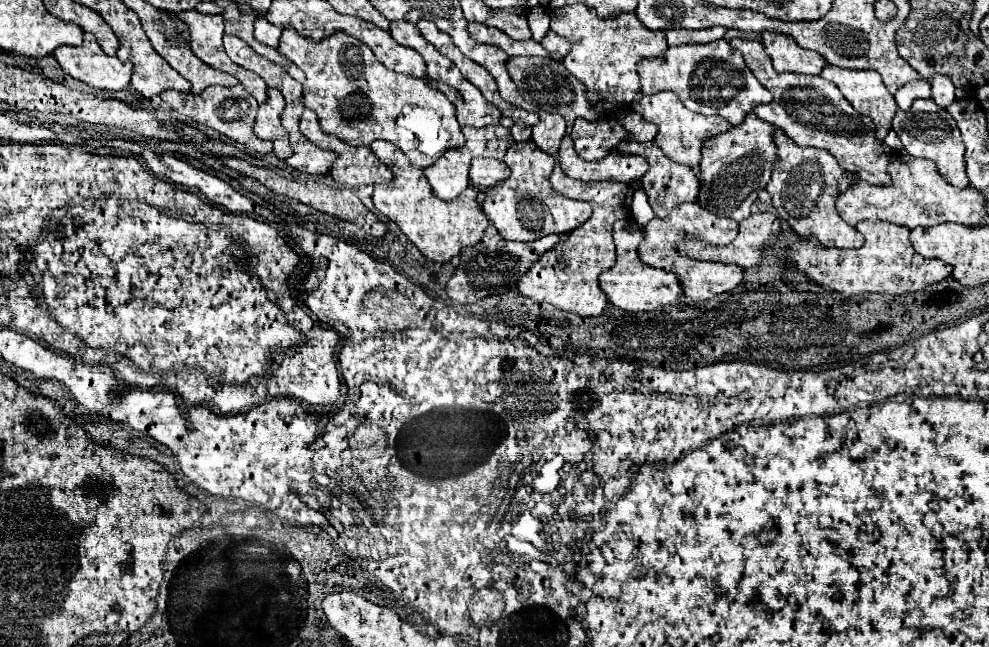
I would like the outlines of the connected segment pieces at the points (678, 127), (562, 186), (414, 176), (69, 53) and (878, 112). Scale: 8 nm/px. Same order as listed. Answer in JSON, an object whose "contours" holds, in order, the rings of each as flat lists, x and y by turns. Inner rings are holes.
{"contours":[[[664,91,660,95,642,95,640,99,634,101,634,111,640,113,646,121,658,125,658,135,654,139,654,143,658,143,658,147,676,163,684,163,688,167,698,169,700,163,700,155,702,155,702,141,716,137,724,131,730,129,730,123,722,117,706,117,706,115,698,115,692,113,690,109,686,109,680,101,680,97,676,97,670,91]],[[558,163,550,175,550,185,554,191,562,193,568,199,590,203,594,213,588,223,570,231,564,243,554,245,544,255,540,255,538,261,532,263,530,271,526,271,516,284,518,291,522,291,520,295,536,303,546,301,554,307,578,313,582,317,596,317,604,311,608,303,606,295,600,291,599,276,602,271,610,269,616,261,612,225,614,221,628,217,628,215,622,215,622,199,632,199,632,187,626,183,608,183,608,181,586,181,586,183,576,181,564,175],[564,273,570,273,570,275,564,275]],[[374,141,370,145,370,151,394,173,392,183,374,187,372,203,382,215,386,215,390,221,394,221,402,229,402,233,420,249,422,255,426,255,432,261,446,263,454,255,458,255,462,247,476,245,484,237,484,231,488,227,488,217,480,211,476,203,476,196,479,192,477,186,490,187,490,185,504,181,510,175,510,169,504,161,476,157,470,165,472,185,464,193,460,193,456,199,442,201,430,189,430,183,424,177,422,169,413,166,409,158,398,147,388,141]],[[84,33,84,41,78,47,58,47,54,51,58,65,74,79,106,91,122,91,130,85,132,63,122,63,118,57,104,55,96,39]],[[826,65,820,77,832,81,858,113,864,113,874,121,876,137,880,141,888,135,898,105,876,71,852,71]]]}

